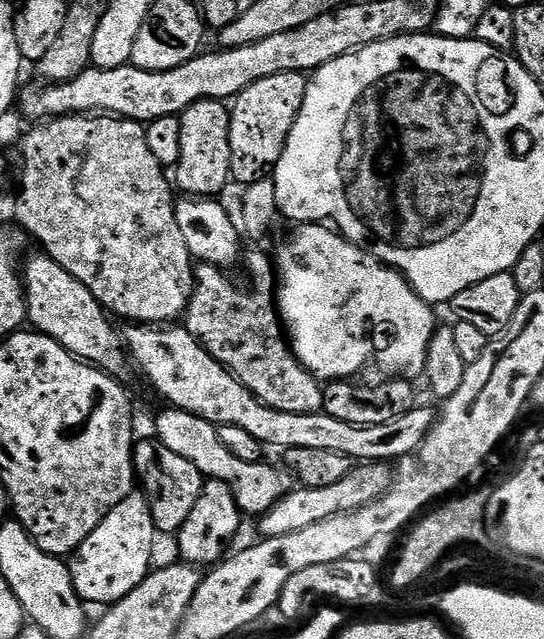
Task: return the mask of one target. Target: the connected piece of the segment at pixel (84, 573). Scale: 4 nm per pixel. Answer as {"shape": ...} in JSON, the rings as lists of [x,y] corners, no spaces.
{"shape":[[[135,492],[120,500],[120,504],[104,516],[96,532],[92,532],[88,540],[84,540],[84,544],[69,555],[72,584],[83,603],[95,602],[101,608],[109,608],[115,602],[124,600],[124,596],[140,585],[152,569],[150,561],[154,558],[154,538],[156,531],[146,495]]]}

